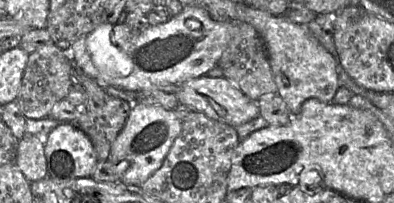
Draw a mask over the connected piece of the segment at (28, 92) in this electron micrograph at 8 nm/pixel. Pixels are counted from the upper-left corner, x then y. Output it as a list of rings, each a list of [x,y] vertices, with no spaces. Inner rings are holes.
[[[53,44],[44,45],[29,55],[16,101],[26,119],[46,118],[57,102],[66,99],[71,85],[72,79],[69,52],[65,53]]]

